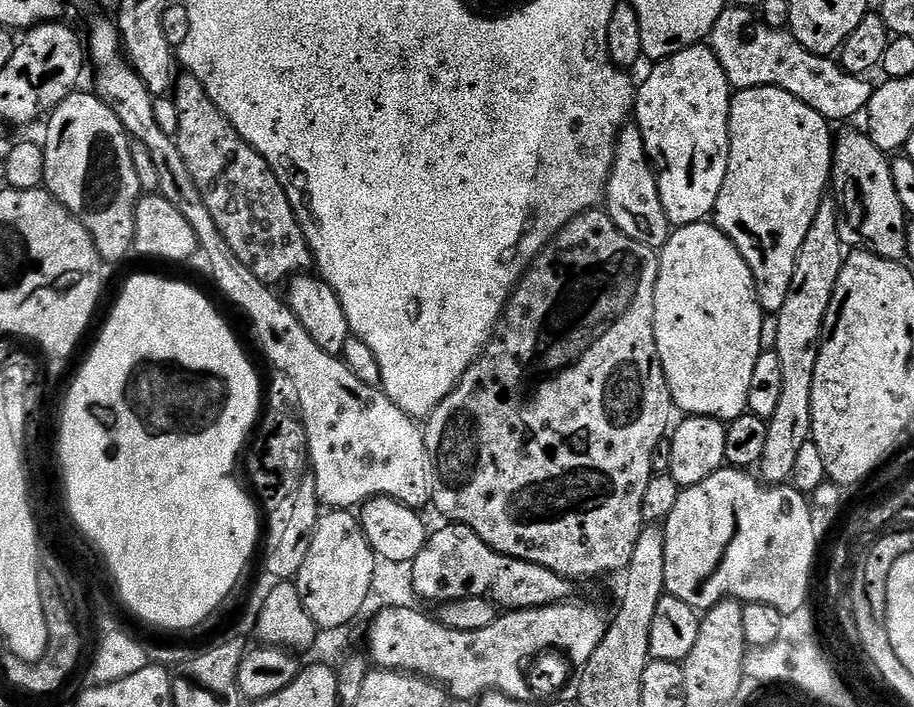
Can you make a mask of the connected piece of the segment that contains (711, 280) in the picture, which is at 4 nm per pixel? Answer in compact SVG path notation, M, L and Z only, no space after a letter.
M712 222L676 228L659 249L660 269L654 286L654 338L656 357L662 362L673 405L689 416L709 416L725 422L748 411L750 381L762 351L762 326L766 313L758 302L750 266L734 242Z

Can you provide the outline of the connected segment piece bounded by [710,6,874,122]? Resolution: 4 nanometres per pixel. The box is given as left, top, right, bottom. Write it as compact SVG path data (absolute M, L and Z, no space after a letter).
M728 6L725 7L724 13L718 18L718 22L714 22L714 30L710 37L710 47L712 53L718 58L718 62L722 62L722 70L726 70L726 78L728 83L732 85L733 89L739 90L741 88L781 88L786 90L790 94L794 94L794 98L798 98L802 102L806 102L806 106L810 106L814 110L818 110L818 114L822 114L830 122L836 122L836 120L848 120L851 116L856 116L867 109L870 98L872 97L874 88L873 85L868 85L869 82L863 76L852 76L848 72L844 71L840 67L839 63L835 59L827 56L819 56L814 54L810 50L806 50L802 46L802 42L798 42L798 38L792 36L791 31L782 28L771 28L768 24L764 23L763 19L753 9L742 8L739 6Z

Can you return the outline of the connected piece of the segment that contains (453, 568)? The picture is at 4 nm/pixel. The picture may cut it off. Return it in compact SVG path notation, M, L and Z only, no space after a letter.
M451 522L443 525L431 533L428 543L423 550L412 560L413 566L413 589L421 601L433 600L436 606L449 604L455 600L466 598L486 598L493 604L504 610L519 610L522 608L545 608L551 604L563 604L569 599L568 596L574 587L571 579L560 576L554 570L546 570L546 566L538 566L534 562L516 560L513 556L502 554L494 550L474 530L470 530L461 524Z

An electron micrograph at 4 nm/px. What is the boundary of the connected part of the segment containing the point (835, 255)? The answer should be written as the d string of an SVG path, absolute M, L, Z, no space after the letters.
M825 198L820 203L818 214L814 214L814 222L810 222L806 242L802 242L802 250L794 266L794 282L790 282L790 294L786 294L786 303L774 316L778 322L778 342L774 350L778 354L778 362L782 362L782 395L778 398L777 409L768 420L766 450L758 465L759 479L769 486L791 481L796 457L812 435L814 366L818 366L826 310L830 310L830 298L834 298L834 286L845 255L846 245L838 230L836 201Z

